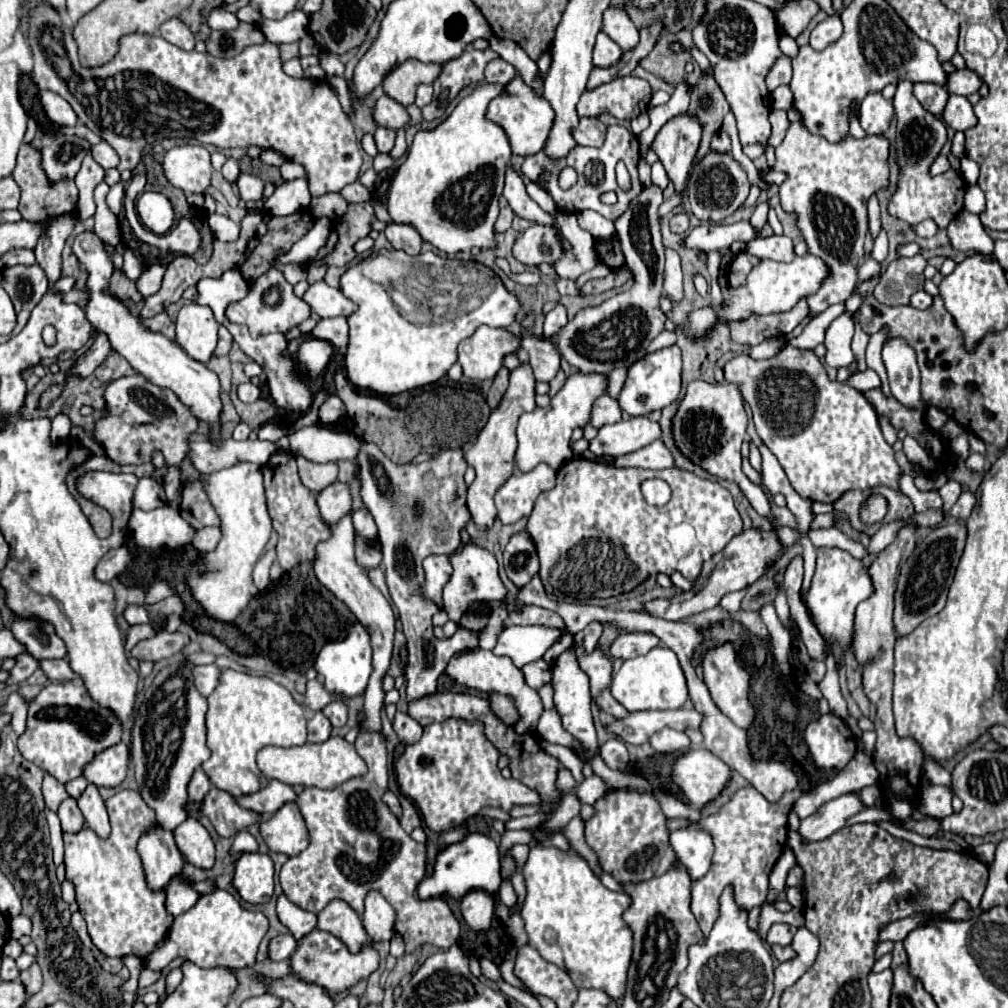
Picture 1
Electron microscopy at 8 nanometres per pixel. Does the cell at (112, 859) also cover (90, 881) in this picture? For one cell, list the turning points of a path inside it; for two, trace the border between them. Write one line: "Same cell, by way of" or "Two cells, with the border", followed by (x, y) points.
Same cell, by way of (102, 870)

